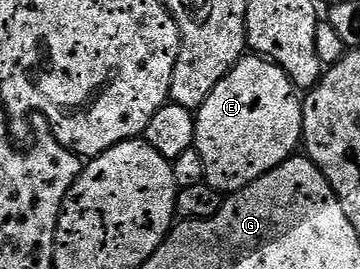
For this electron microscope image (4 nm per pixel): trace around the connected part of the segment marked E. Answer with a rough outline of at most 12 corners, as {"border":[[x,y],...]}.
{"border":[[257,53],[198,108],[205,183],[233,193],[302,143],[300,91]]}

